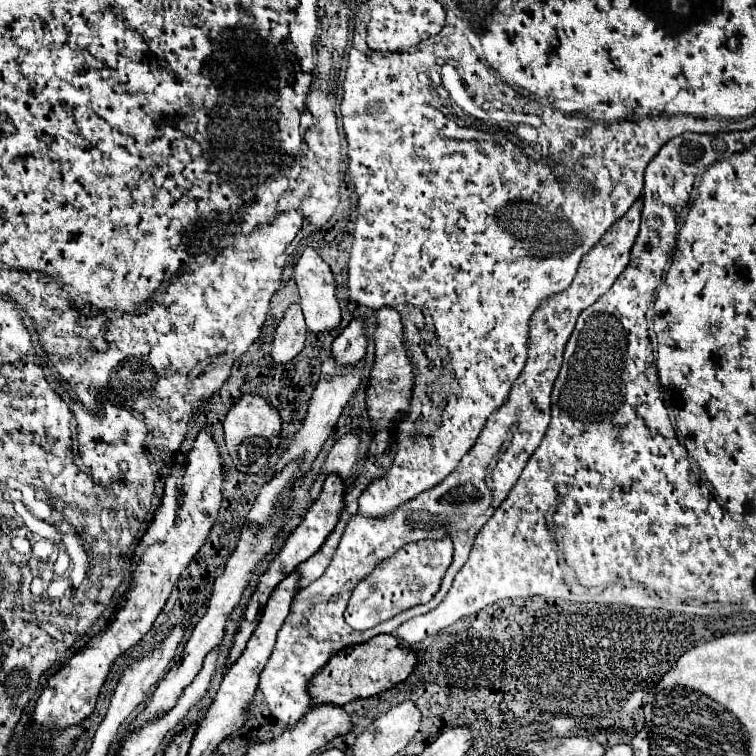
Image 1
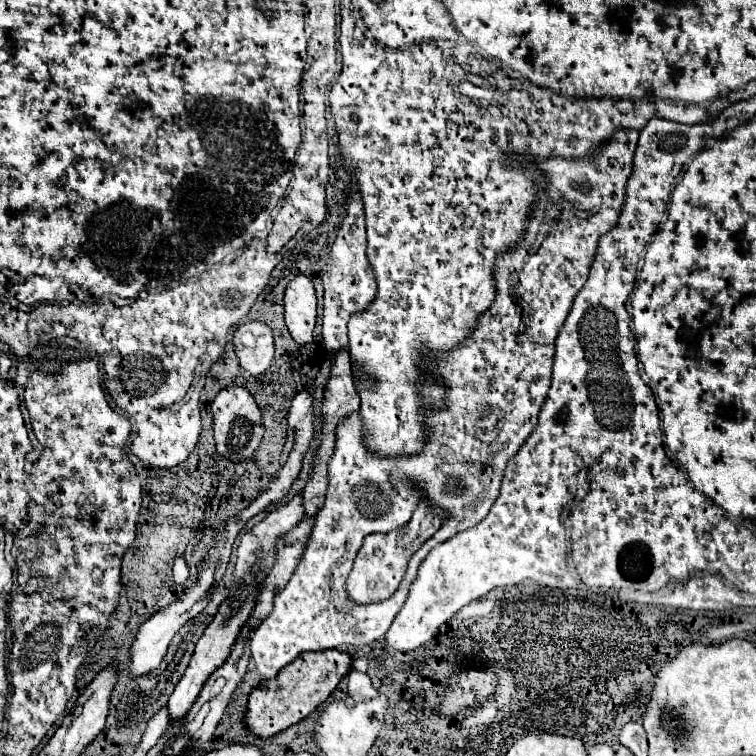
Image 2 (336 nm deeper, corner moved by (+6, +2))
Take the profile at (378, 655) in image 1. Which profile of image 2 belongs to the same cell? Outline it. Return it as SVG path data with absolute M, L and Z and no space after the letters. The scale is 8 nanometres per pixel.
M339 649L301 653L291 665L287 665L279 673L279 677L275 677L273 681L263 681L251 691L247 703L247 717L245 717L247 727L263 739L285 731L287 727L311 715L335 691L337 683L351 669L353 669L353 657Z

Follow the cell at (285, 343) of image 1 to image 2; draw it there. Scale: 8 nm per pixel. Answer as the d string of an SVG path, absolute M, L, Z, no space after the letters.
M243 323L233 333L233 345L239 365L251 375L261 375L269 369L275 355L271 327L265 323Z

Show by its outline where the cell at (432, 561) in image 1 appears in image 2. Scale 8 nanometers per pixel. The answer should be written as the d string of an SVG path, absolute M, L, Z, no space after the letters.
M419 505L417 511L413 513L411 521L405 527L395 529L391 533L367 535L363 541L363 547L359 549L359 553L355 557L353 571L347 577L349 599L357 605L369 605L369 603L389 599L399 589L399 585L407 573L409 559L429 537L433 537L433 533L441 527L441 521L443 521L443 513L439 509L433 511L433 507Z

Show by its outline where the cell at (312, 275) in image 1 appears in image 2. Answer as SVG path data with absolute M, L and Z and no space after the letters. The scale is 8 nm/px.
M297 275L285 289L285 325L299 345L313 341L315 319L317 299L313 283L307 275Z

